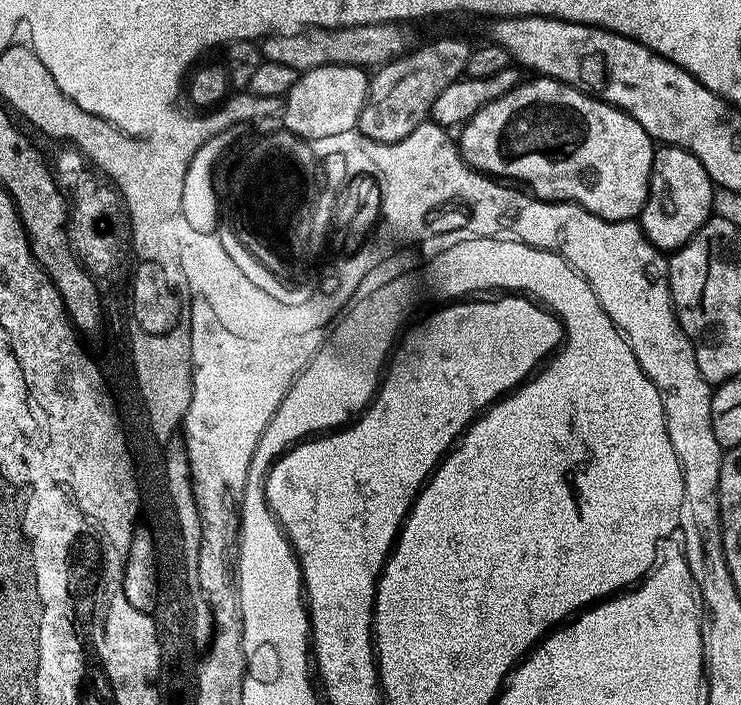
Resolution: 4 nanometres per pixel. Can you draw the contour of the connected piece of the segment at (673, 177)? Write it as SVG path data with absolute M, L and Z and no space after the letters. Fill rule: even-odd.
M671 146L657 147L652 153L648 201L638 217L644 237L661 250L681 248L713 215L712 192L714 185L710 174L706 174L706 166L702 166L694 154Z

